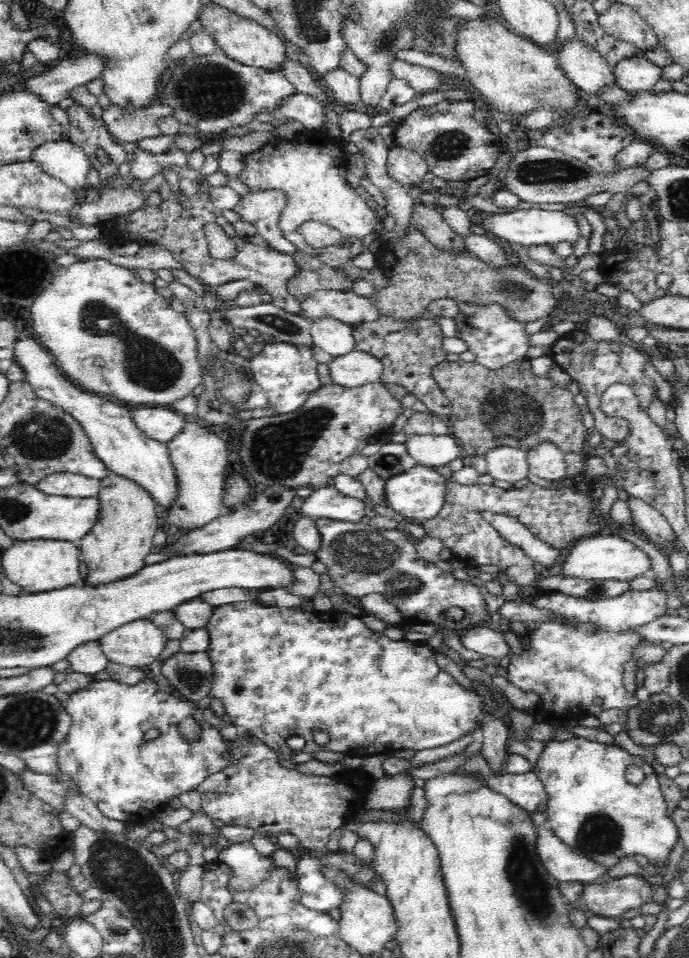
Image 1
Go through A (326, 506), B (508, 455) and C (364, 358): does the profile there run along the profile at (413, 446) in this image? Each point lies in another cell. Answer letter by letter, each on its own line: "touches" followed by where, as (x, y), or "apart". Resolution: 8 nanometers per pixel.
A: apart
B: apart
C: apart

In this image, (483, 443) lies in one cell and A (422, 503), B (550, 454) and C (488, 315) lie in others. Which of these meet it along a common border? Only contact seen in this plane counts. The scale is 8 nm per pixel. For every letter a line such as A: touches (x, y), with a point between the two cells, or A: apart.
A: apart
B: touches (548, 443)
C: touches (498, 366)

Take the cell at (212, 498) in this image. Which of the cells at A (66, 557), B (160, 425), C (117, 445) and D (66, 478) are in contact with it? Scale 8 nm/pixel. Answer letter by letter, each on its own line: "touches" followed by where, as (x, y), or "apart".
A: apart
B: touches (177, 431)
C: touches (177, 478)
D: apart

